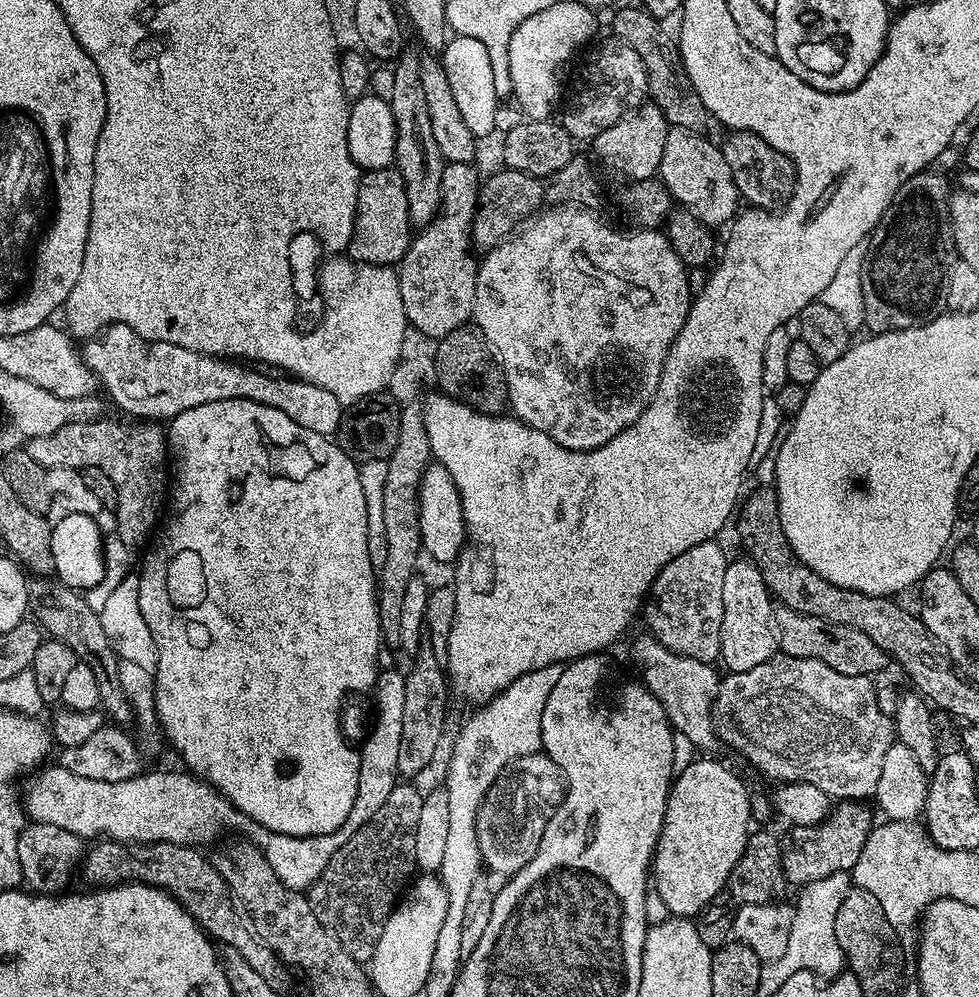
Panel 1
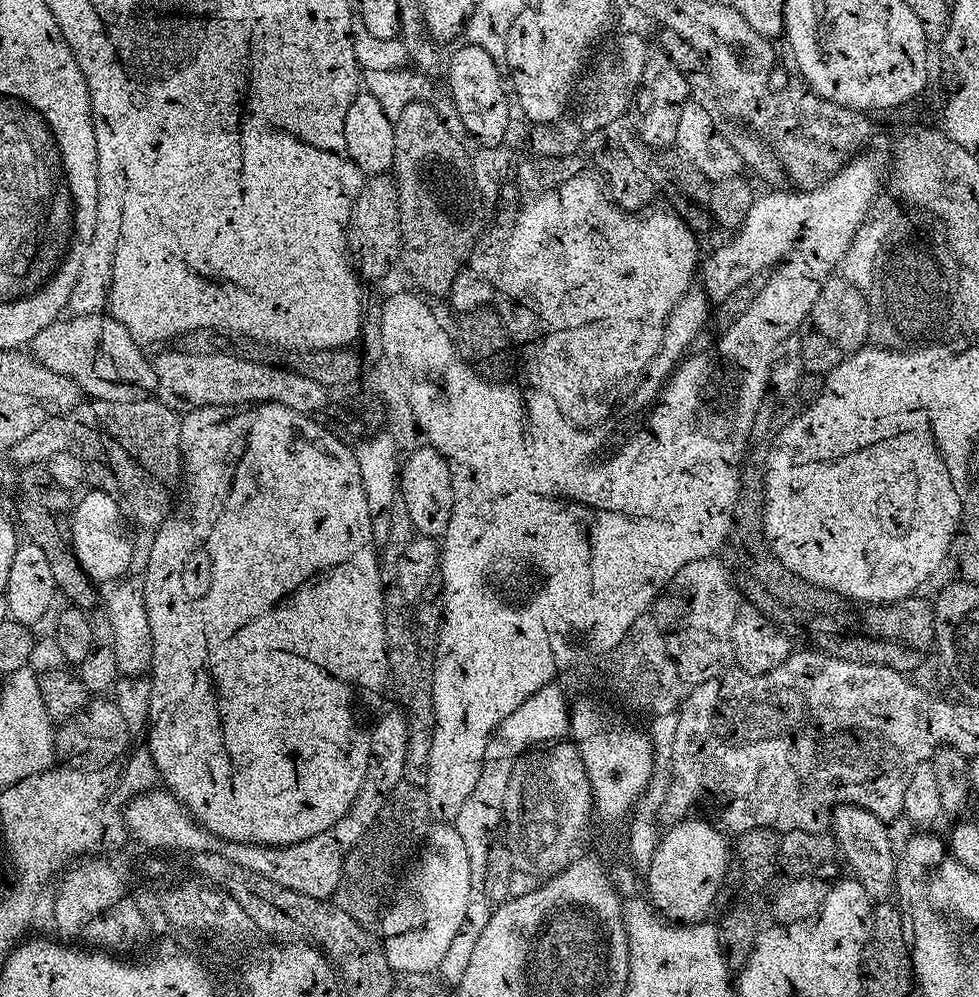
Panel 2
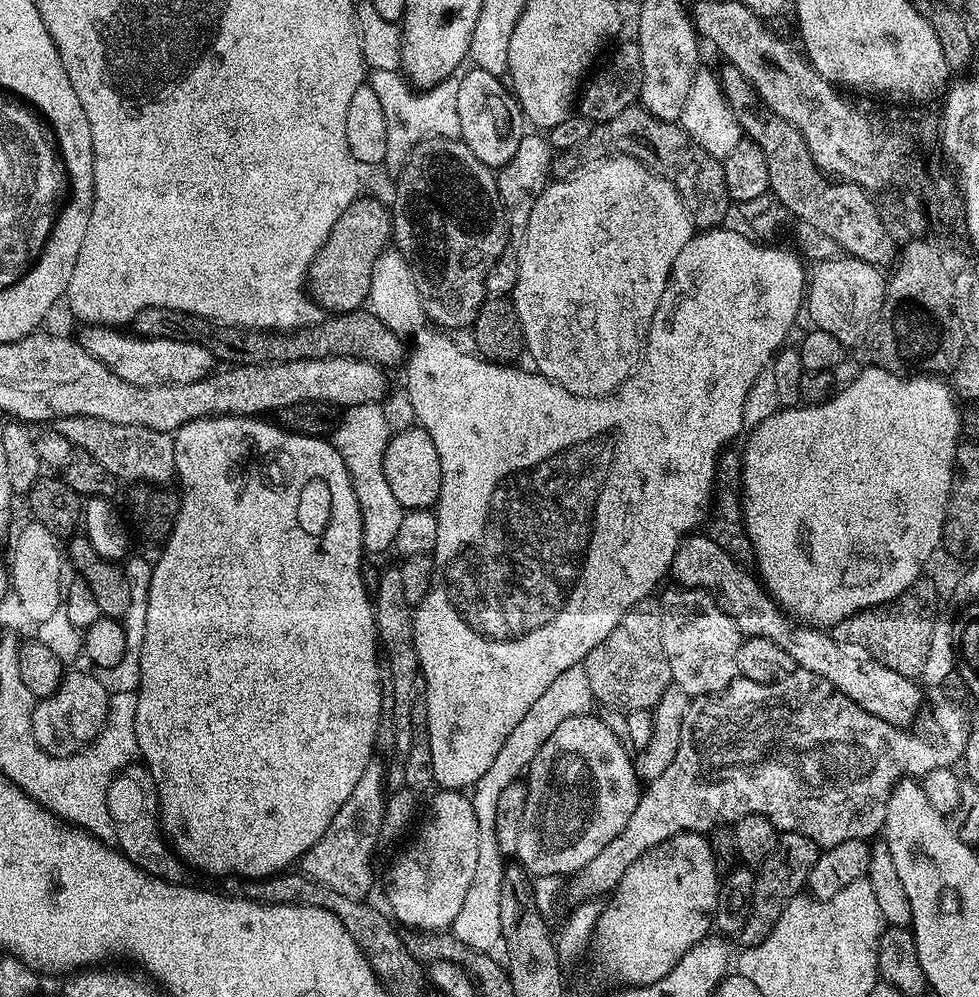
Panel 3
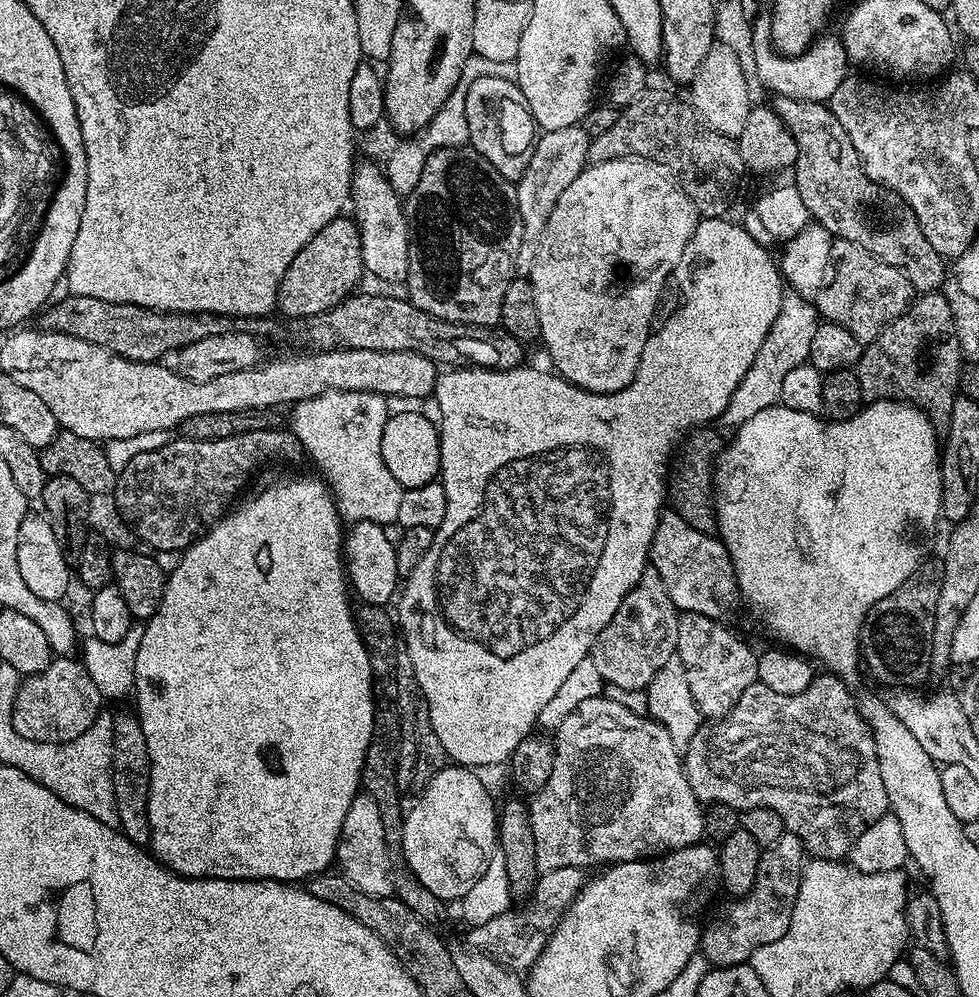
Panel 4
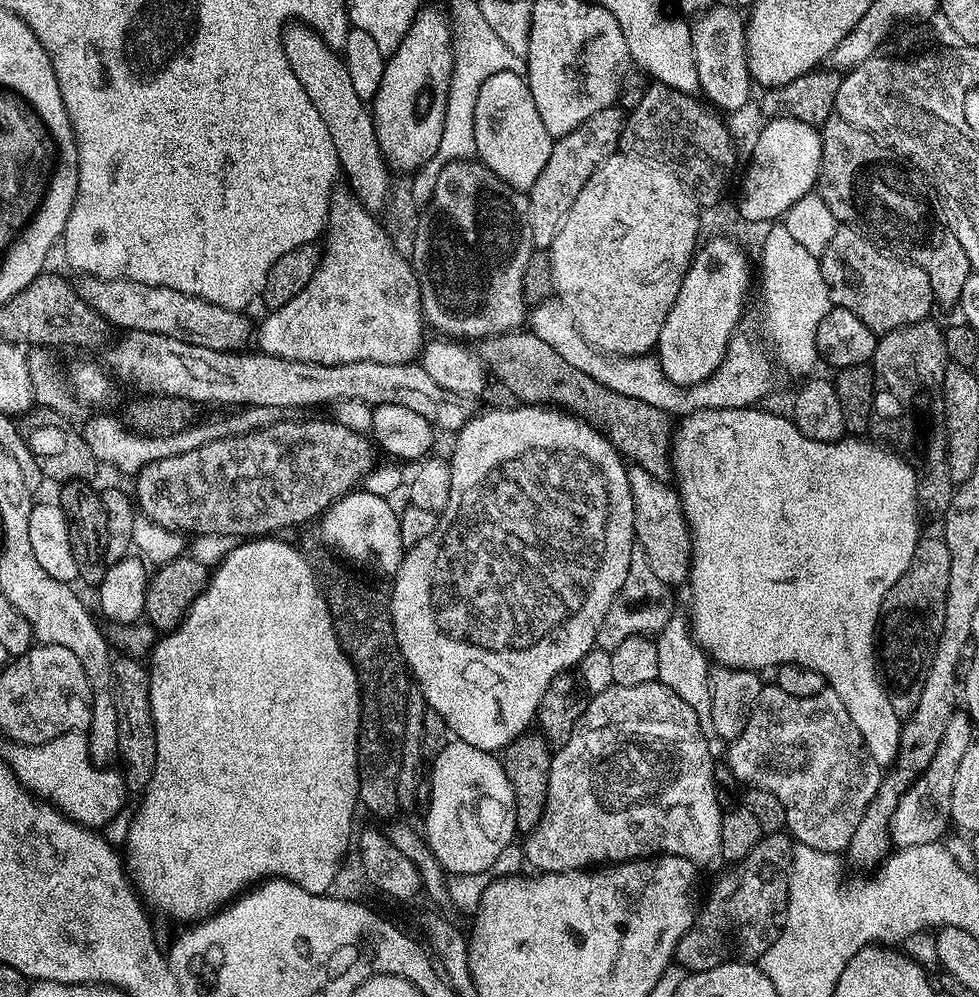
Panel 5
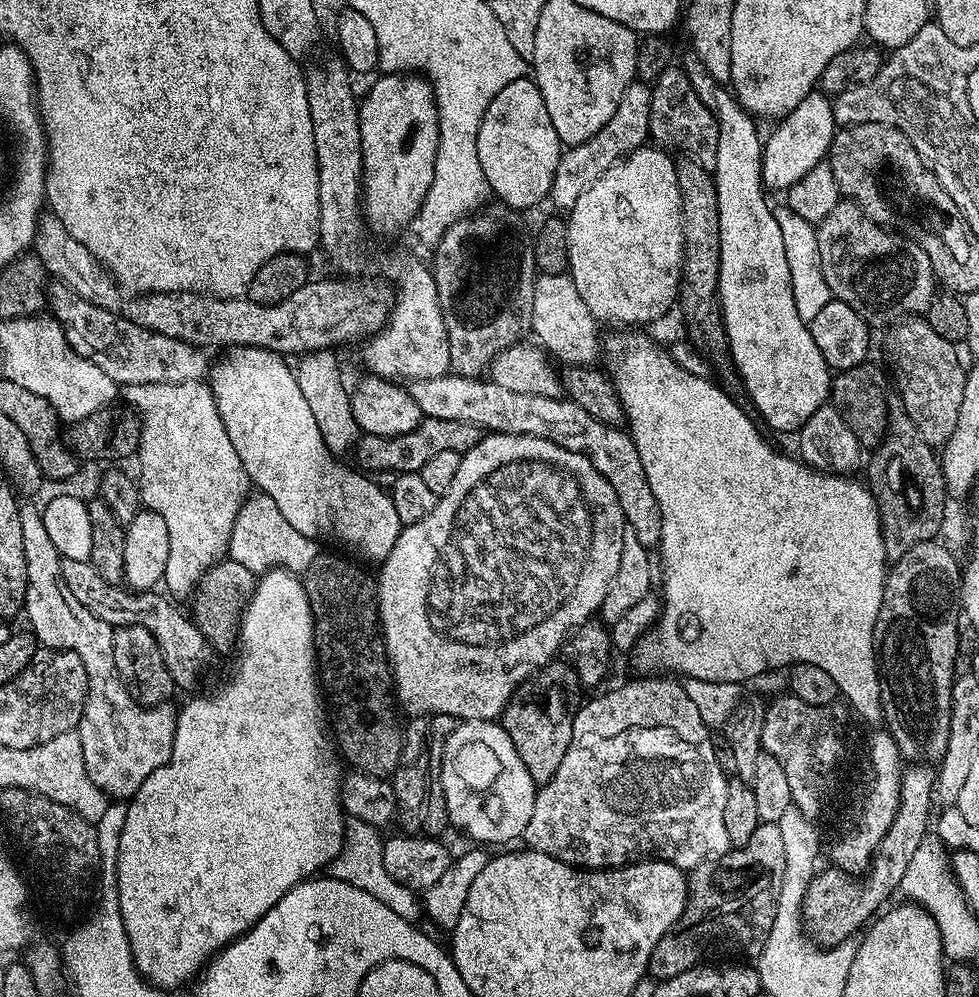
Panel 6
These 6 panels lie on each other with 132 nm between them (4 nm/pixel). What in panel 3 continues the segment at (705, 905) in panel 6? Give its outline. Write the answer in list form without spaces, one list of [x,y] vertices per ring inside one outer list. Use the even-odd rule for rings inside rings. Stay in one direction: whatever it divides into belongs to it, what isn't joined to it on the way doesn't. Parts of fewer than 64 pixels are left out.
[[[780,832],[776,837],[776,849],[759,865],[756,872],[756,885],[752,899],[752,912],[746,918],[742,930],[738,934],[741,945],[761,944],[774,930],[778,918],[782,918],[782,910],[795,898],[801,895],[802,881],[820,857],[821,849],[797,832]]]

